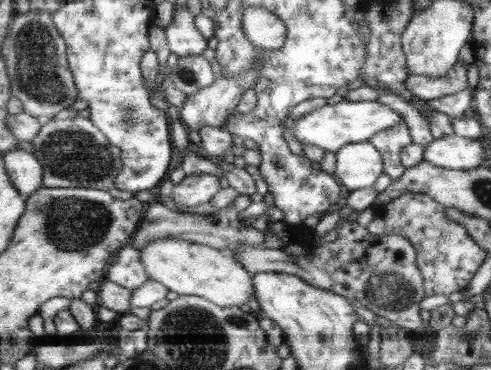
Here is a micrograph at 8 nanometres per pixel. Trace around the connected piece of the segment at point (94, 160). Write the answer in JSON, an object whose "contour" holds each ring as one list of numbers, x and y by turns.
{"contour":[[75,114,52,117,42,122,41,131,32,140,34,147,33,156,40,162,43,172,43,186,46,188,94,188,110,193,116,199,130,199,130,192,122,191,115,185,118,172,122,169,120,161,120,149,108,142,108,139,95,127,90,118,84,118]]}

